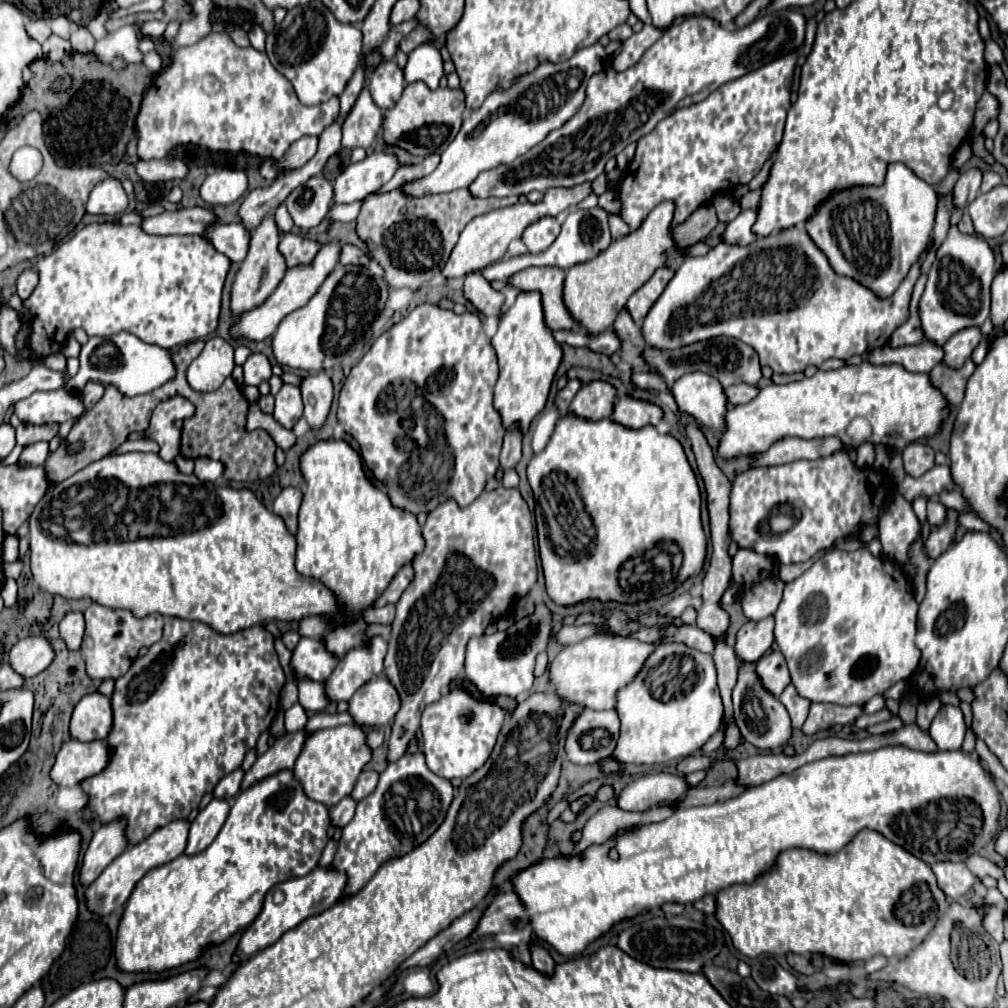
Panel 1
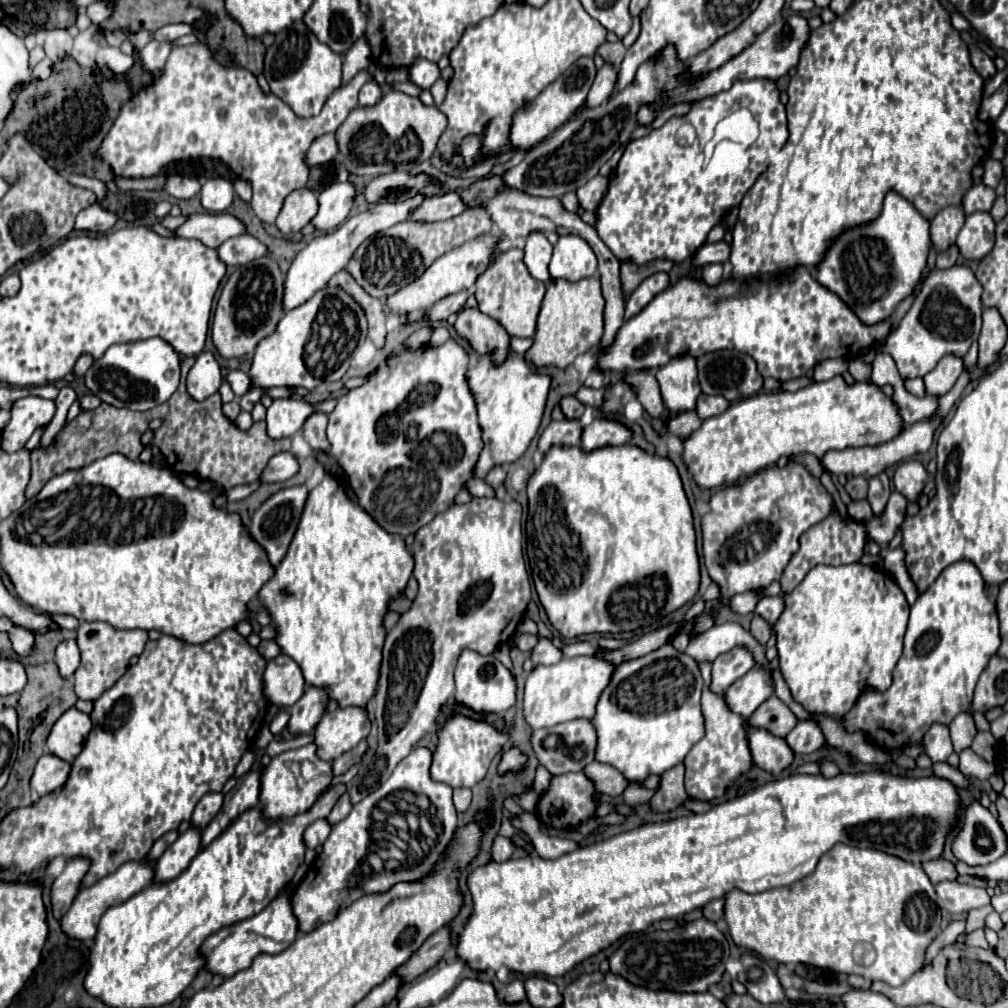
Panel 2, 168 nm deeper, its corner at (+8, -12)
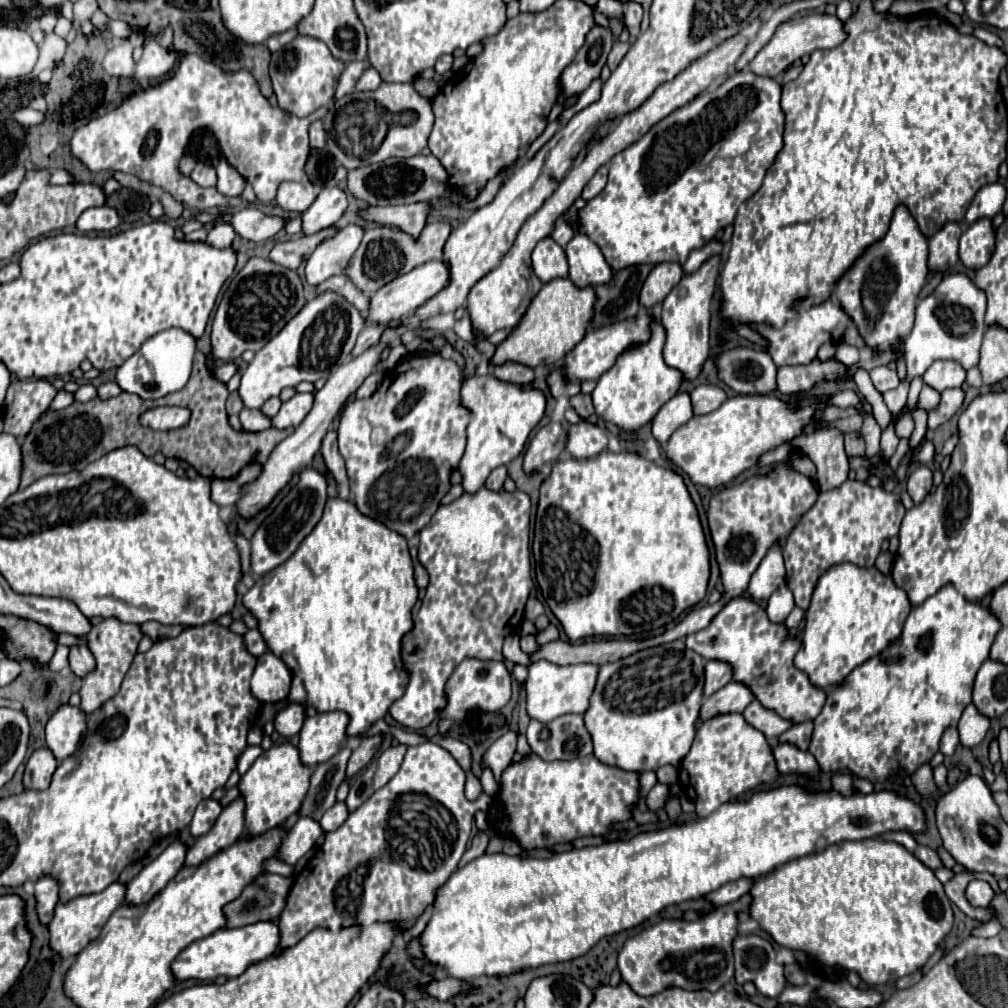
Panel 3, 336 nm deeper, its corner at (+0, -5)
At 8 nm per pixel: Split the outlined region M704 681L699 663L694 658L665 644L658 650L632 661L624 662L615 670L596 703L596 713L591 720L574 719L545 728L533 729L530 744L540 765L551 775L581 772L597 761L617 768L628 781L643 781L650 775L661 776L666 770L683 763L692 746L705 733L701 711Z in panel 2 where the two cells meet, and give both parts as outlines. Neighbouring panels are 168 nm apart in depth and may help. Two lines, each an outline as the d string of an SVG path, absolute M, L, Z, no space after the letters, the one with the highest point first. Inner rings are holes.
M665 644L658 650L632 661L624 662L615 670L596 703L596 713L589 722L595 726L595 761L617 768L628 781L643 781L650 775L661 776L666 770L683 763L692 746L705 733L701 711L704 681L699 663L694 658Z
M574 719L545 728L533 729L530 744L540 765L551 775L581 772L595 761L596 751L595 726L586 719Z

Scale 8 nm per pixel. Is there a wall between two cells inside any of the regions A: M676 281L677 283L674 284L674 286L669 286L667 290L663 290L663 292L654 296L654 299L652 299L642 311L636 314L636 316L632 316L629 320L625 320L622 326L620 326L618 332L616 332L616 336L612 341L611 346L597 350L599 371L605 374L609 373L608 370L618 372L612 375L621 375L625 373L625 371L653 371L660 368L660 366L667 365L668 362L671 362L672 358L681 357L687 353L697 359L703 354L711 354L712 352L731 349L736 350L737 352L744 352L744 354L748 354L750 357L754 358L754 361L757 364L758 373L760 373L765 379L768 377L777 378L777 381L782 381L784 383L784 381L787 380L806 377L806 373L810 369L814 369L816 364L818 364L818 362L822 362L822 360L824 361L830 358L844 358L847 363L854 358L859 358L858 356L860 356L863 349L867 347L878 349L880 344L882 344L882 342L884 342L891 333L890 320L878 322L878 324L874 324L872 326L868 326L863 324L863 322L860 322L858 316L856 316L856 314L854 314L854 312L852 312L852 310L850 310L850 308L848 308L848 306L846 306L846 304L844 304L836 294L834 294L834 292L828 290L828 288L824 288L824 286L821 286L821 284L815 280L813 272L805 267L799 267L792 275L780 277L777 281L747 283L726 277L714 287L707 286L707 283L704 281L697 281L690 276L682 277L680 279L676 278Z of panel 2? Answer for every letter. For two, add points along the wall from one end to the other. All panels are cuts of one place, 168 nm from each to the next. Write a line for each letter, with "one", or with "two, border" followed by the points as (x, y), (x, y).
A: one

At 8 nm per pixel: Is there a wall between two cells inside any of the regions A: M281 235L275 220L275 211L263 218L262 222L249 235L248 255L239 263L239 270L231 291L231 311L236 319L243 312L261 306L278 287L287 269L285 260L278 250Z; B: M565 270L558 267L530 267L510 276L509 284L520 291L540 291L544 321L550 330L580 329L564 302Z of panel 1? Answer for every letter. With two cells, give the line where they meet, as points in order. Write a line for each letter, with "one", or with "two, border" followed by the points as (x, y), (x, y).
A: one
B: one

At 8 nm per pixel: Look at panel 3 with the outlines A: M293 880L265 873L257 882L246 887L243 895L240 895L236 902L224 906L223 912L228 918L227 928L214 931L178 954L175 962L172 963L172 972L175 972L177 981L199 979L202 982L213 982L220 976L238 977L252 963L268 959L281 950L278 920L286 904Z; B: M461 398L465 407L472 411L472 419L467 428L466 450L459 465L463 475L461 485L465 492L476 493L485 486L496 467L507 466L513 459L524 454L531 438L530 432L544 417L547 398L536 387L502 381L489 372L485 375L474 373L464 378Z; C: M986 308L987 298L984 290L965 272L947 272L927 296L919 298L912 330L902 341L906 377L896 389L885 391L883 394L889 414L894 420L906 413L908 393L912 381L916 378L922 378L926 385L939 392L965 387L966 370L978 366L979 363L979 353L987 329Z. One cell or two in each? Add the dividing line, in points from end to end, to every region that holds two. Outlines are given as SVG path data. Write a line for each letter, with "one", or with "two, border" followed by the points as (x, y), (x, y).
A: two, border (277, 921), (275, 919), (260, 919), (242, 926), (227, 928)
B: one
C: two, border (967, 369), (955, 359), (939, 359), (921, 377)

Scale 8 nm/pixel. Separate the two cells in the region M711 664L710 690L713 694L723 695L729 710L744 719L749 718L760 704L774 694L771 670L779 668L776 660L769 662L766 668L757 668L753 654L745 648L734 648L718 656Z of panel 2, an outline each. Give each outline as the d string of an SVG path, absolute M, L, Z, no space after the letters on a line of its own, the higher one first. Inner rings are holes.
M734 648L718 656L711 664L709 688L713 694L723 695L733 682L755 667L755 659L745 648Z
M776 660L769 662L766 668L751 668L742 678L723 692L723 698L731 712L747 719L754 710L774 694L774 682L771 670L779 668Z

